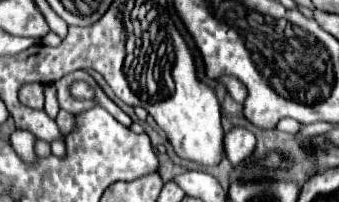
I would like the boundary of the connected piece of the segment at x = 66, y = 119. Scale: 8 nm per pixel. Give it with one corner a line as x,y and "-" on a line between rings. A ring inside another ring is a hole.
59,110
59,114
57,114
57,118
55,118
55,122
57,122
57,126
59,126
59,130
63,132
63,134
69,134
71,130
73,130
73,122
75,118
73,118
73,114
69,114
69,112
65,112
65,110

